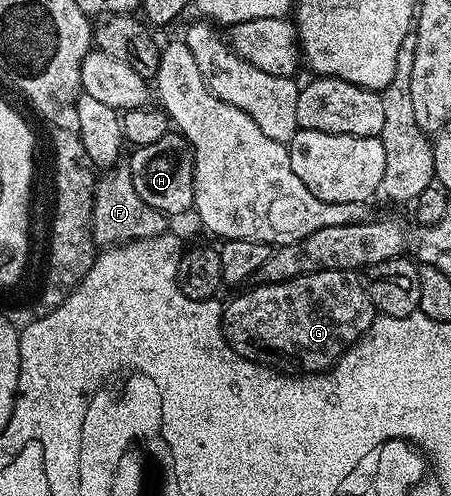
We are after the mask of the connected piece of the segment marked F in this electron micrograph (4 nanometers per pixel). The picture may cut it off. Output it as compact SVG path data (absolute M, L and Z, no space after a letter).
M116 165L104 170L95 185L95 204L91 210L91 237L100 248L106 249L127 243L130 239L157 237L168 230L168 216L145 205L133 189L131 169L127 165Z

